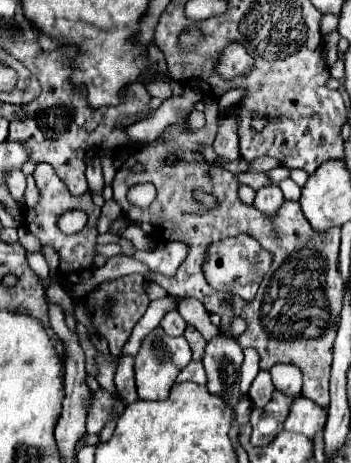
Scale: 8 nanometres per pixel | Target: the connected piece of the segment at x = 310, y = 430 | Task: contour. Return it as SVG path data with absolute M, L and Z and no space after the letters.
M303 396L295 398L289 410L289 418L283 426L285 430L313 438L325 426L325 408L317 406L313 400L307 400Z

